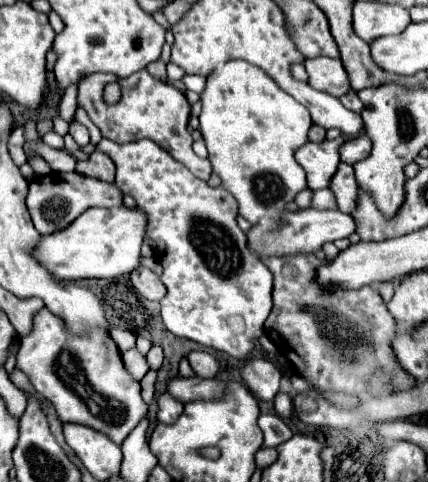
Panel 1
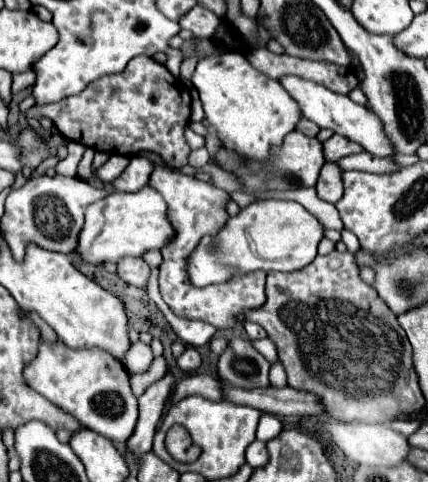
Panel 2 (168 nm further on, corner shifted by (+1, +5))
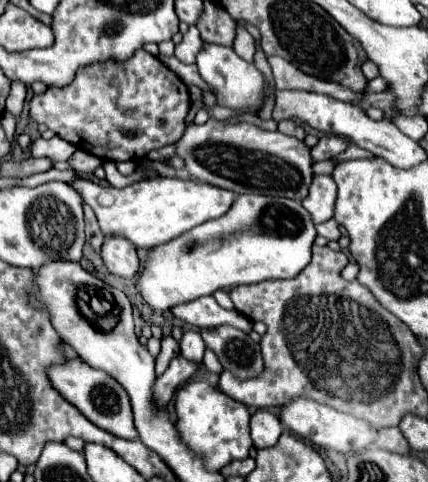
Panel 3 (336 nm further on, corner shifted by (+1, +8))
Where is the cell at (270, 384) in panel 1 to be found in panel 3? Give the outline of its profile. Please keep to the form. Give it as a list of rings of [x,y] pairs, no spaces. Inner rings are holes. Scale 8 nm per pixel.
[[[217,326],[201,330],[201,336],[219,358],[223,370],[229,370],[239,380],[255,378],[263,372],[261,346],[249,338],[249,334],[233,326]]]

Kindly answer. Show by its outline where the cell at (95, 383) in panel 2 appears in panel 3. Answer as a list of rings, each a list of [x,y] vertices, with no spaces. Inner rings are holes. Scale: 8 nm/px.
[[[75,358],[63,364],[51,364],[51,368],[47,368],[47,376],[51,380],[51,386],[67,402],[75,404],[75,408],[79,408],[79,412],[83,412],[83,416],[87,416],[87,420],[91,420],[95,426],[125,440],[135,440],[139,436],[127,392],[115,378],[107,376],[103,370],[95,370],[81,358]]]

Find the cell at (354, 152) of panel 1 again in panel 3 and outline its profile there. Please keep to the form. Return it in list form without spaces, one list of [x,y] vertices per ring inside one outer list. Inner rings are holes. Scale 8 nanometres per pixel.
[[[323,136],[317,146],[311,148],[311,156],[315,162],[321,162],[321,160],[329,160],[329,158],[335,158],[337,154],[345,152],[349,146],[349,142],[341,136]]]

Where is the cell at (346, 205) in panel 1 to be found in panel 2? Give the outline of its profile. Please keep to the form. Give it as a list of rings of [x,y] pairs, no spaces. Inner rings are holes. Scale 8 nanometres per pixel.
[[[325,163],[319,179],[317,179],[317,197],[329,203],[337,203],[343,197],[343,183],[341,183],[341,169],[335,163]]]

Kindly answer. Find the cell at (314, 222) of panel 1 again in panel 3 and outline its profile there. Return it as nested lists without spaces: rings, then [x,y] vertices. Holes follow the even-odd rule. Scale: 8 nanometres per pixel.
[[[241,194],[221,218],[195,226],[179,238],[153,248],[137,286],[151,308],[167,310],[175,304],[213,294],[223,286],[257,284],[271,278],[295,278],[311,260],[315,236],[317,232],[311,214],[301,202]]]

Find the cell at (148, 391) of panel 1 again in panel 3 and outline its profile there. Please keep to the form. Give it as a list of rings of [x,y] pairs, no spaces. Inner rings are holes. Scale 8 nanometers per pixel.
[[[165,336],[165,338],[161,340],[161,352],[159,352],[157,360],[155,360],[155,374],[161,376],[161,374],[165,372],[165,368],[169,366],[169,362],[171,362],[177,354],[179,354],[179,344],[177,344],[171,336]]]

